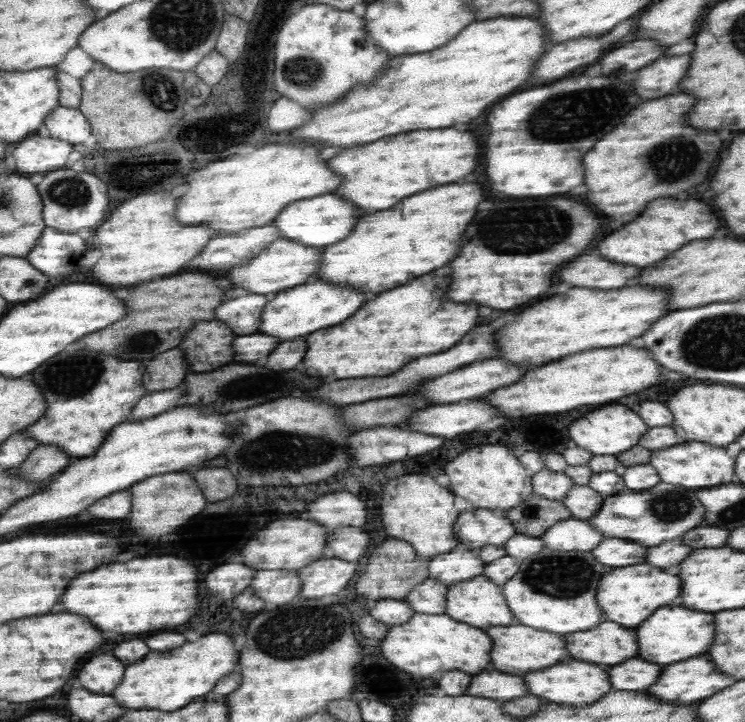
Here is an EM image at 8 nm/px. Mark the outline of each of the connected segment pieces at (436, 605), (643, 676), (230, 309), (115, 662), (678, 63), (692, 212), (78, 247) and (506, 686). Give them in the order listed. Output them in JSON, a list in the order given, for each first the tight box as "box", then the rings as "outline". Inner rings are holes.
[{"box":[405,577,449,614],"outline":[[[428,577],[421,580],[421,584],[406,595],[405,601],[416,613],[442,614],[446,611],[446,591],[448,590],[449,587],[442,585],[439,580]]]},{"box":[608,658,662,690],"outline":[[[630,658],[626,664],[610,666],[608,676],[610,684],[614,684],[616,690],[646,690],[652,686],[654,680],[658,680],[662,666],[650,664],[640,658]]]},{"box":[216,294,268,335],"outline":[[[256,294],[226,300],[224,304],[220,304],[216,320],[222,320],[228,328],[232,328],[234,334],[248,335],[258,330],[260,314],[266,302],[268,302],[266,296],[256,296]]]},{"box":[78,654,124,694],"outline":[[[98,654],[80,668],[78,680],[84,688],[90,688],[90,692],[110,694],[122,680],[122,672],[124,664],[118,658],[112,654]]]},{"box":[634,56,690,98],"outline":[[[662,56],[638,71],[634,84],[634,94],[640,98],[660,98],[668,94],[678,94],[680,80],[690,66],[690,56]]]},{"box":[598,200,720,266],"outline":[[[654,200],[650,208],[642,210],[638,218],[620,230],[612,232],[604,240],[598,242],[598,254],[606,256],[606,260],[614,260],[618,264],[630,264],[630,266],[650,266],[660,262],[664,256],[668,256],[672,250],[682,248],[684,244],[692,240],[710,238],[720,226],[718,216],[710,210],[708,204],[700,200]],[[668,218],[668,220],[666,220]]]},{"box":[27,227,86,276],"outline":[[[46,227],[38,239],[38,248],[30,251],[27,259],[34,268],[42,268],[46,276],[66,276],[76,270],[78,258],[86,252],[84,237],[80,234],[63,233],[61,230]]]},{"box":[470,672,528,700],"outline":[[[480,672],[474,676],[474,684],[470,684],[470,696],[486,696],[490,700],[512,700],[514,696],[524,696],[528,690],[522,684],[522,678],[508,676],[500,672]]]}]

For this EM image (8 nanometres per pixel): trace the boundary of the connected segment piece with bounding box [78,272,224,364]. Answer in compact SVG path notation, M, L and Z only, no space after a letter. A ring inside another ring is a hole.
M200 272L150 280L146 284L134 286L130 294L122 298L128 312L122 320L118 320L118 324L110 324L102 332L81 336L82 340L78 340L78 344L82 344L84 350L106 352L122 360L138 360L146 364L155 356L182 343L190 327L194 327L194 322L212 320L214 308L222 302L222 296L222 280Z

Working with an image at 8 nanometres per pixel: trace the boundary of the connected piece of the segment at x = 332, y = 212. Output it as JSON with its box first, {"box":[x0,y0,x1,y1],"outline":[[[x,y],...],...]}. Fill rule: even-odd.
{"box":[272,194,360,248],"outline":[[[326,194],[326,196],[290,203],[290,206],[284,207],[272,223],[278,228],[282,238],[290,238],[304,246],[324,248],[328,244],[344,240],[352,232],[352,226],[358,220],[358,216],[360,216],[358,208],[352,206],[348,200],[342,200],[340,196],[334,196],[334,194]]]}

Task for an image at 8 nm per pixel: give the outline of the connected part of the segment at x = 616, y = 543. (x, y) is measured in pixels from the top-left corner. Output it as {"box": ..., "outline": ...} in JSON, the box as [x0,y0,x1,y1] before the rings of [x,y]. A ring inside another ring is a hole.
{"box":[592,538,646,568],"outline":[[[604,538],[596,550],[592,550],[592,556],[600,560],[602,564],[608,564],[612,568],[618,566],[632,566],[634,562],[642,562],[646,554],[646,548],[628,540],[616,540],[616,538]],[[636,554],[636,558],[634,558]]]}

